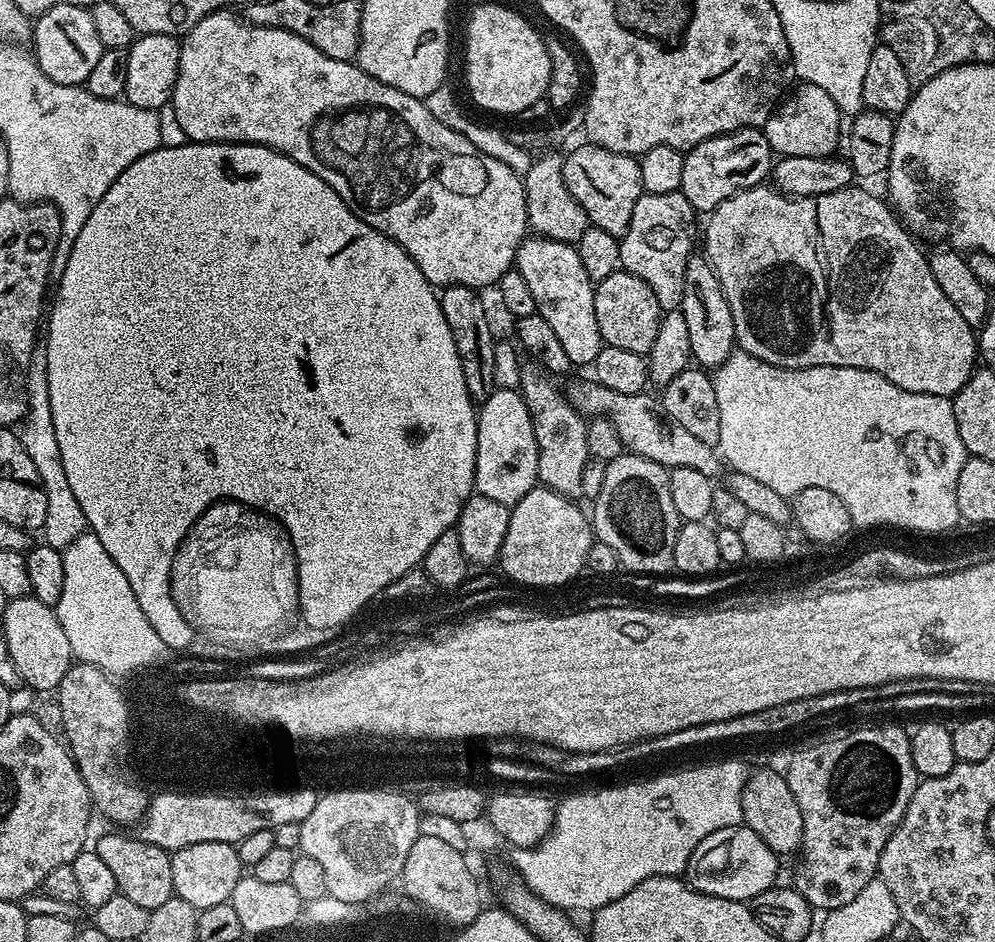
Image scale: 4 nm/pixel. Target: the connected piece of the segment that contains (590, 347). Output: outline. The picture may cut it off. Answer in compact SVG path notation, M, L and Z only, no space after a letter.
M529 235L520 243L514 268L526 278L536 310L550 322L558 343L566 350L566 358L570 358L573 366L591 366L605 343L598 330L598 317L594 315L594 281L582 267L582 258L578 258L575 247L545 236Z

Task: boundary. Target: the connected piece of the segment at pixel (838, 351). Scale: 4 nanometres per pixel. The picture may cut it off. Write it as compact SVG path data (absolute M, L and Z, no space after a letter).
M762 183L756 188L747 188L719 204L707 217L708 225L703 225L703 255L707 256L726 302L730 302L730 314L734 318L737 345L743 351L754 354L779 368L813 368L814 366L846 366L858 370L877 372L882 378L894 382L902 390L935 396L956 395L978 368L978 336L968 325L957 307L946 298L938 279L934 278L928 265L925 249L919 248L917 237L913 236L900 222L900 217L883 199L879 200L872 192L863 192L857 186L849 186L834 194L821 196L783 196L775 187Z

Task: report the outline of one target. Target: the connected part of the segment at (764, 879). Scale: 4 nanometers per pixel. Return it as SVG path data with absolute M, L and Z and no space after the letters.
M737 822L734 826L714 830L690 854L686 879L688 885L695 892L710 894L714 898L730 898L751 902L758 894L770 890L777 883L776 871L779 870L781 861L775 852L754 834L754 830L745 828L743 823Z

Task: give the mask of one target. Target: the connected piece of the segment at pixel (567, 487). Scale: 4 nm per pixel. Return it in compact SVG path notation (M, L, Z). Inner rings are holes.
M528 362L532 364L526 365L521 374L520 374L520 384L518 383L518 390L523 398L523 400L526 402L527 409L530 410L530 418L531 418L531 424L534 426L534 438L536 443L538 444L538 476L537 481L544 485L545 487L548 487L550 489L555 490L556 493L561 493L568 499L579 499L581 497L581 490L582 490L582 473L585 470L586 462L590 459L588 454L588 447L586 446L586 434L588 433L587 428L587 421L585 420L585 417L577 411L575 407L571 404L571 400L568 399L567 395L563 392L562 388L558 388L554 381L550 380L551 375L549 373L546 373L537 363L534 362Z

